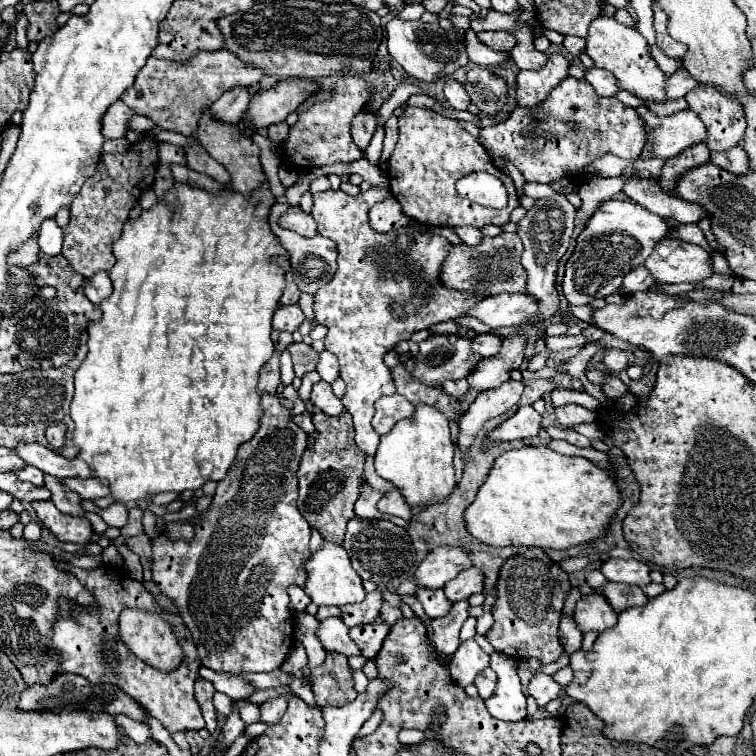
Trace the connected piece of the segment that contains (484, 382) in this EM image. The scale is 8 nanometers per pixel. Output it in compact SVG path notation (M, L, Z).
M516 326L518 332L502 338L502 348L496 356L480 360L472 374L468 374L468 384L472 390L482 392L500 386L502 382L510 380L510 370L520 368L524 362L524 348L528 342L528 336L520 332L520 326Z

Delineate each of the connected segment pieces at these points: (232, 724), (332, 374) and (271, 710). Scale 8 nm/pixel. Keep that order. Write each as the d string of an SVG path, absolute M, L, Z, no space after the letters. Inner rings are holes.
M235 702L233 703L233 706L234 708L232 713L227 717L225 724L222 727L222 743L228 749L235 739L243 732L246 726L243 721L240 721L239 712L235 707Z
M326 350L320 354L320 362L318 362L318 368L316 370L318 370L320 378L326 380L326 382L330 382L330 384L340 376L338 360L330 352L326 352Z
M278 696L274 700L264 702L260 706L260 722L264 722L264 724L276 724L284 716L284 710L288 706L288 698L290 696Z

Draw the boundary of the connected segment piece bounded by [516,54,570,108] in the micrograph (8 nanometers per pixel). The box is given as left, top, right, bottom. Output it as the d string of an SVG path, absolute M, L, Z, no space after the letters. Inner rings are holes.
M552 54L548 64L542 70L524 70L518 74L518 106L538 108L550 94L568 76L570 62L562 54Z

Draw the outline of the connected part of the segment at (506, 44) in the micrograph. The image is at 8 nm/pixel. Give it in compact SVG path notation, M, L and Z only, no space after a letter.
M480 32L478 40L482 40L482 44L494 48L494 50L512 50L512 46L516 44L514 34L508 32Z

